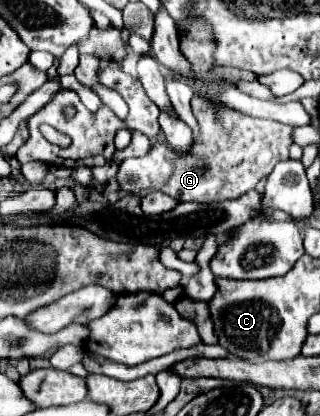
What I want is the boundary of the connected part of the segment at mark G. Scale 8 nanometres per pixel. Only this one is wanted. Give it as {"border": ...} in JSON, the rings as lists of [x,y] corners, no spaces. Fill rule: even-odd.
{"border":[[[194,98],[194,110],[202,142],[192,144],[190,154],[182,158],[172,154],[166,144],[156,142],[152,152],[144,158],[124,160],[118,168],[120,190],[138,196],[146,196],[150,190],[160,190],[178,202],[222,202],[252,190],[278,162],[288,160],[294,128],[274,120],[252,118],[226,106],[212,106],[200,98]]]}

